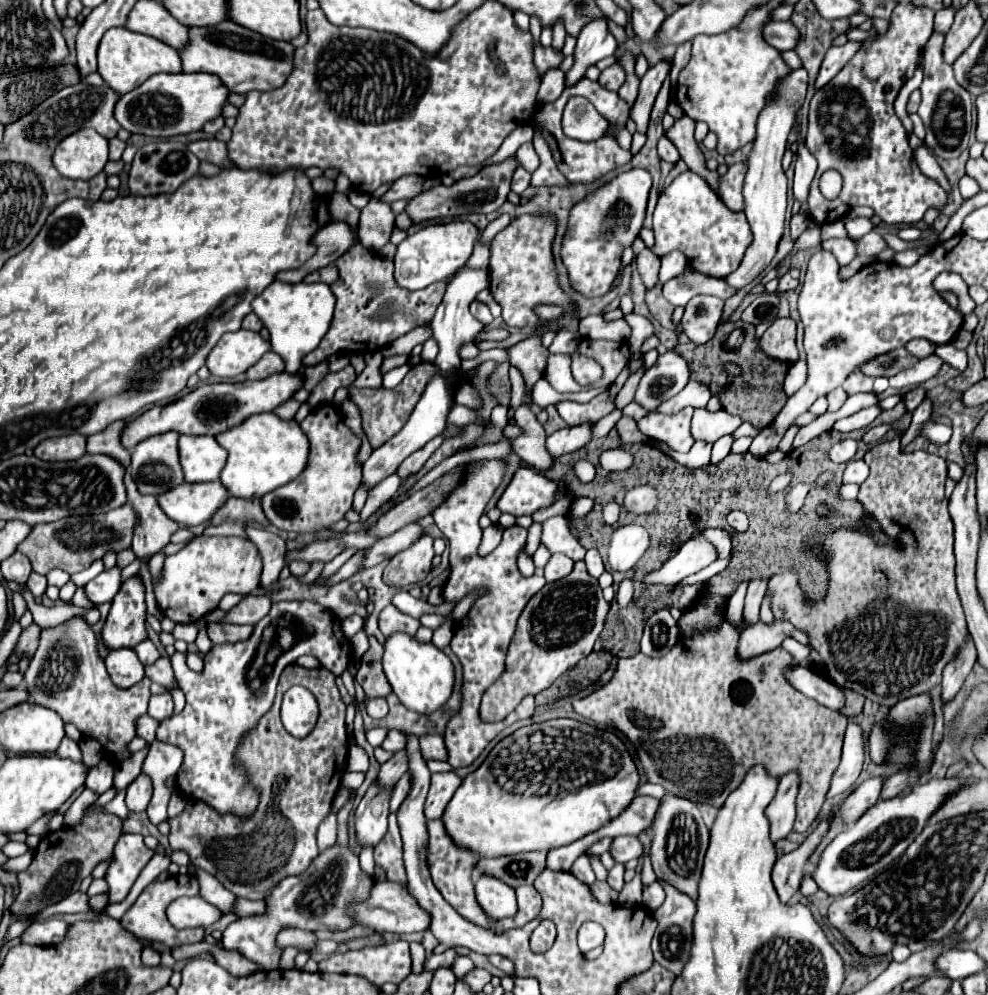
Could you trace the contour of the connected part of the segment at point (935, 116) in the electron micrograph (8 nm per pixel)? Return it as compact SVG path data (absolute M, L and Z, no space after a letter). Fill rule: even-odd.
M935 30L923 48L925 78L919 88L921 106L919 106L917 114L921 116L925 130L927 130L925 144L933 150L935 156L949 160L949 158L957 158L969 146L971 96L969 96L969 92L965 92L963 86L957 84L957 80L953 76L953 68L943 60L943 44L945 44L945 34Z

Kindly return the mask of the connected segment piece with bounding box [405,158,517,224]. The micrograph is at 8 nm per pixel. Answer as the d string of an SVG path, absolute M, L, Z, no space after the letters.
M507 158L505 162L487 166L487 168L483 168L479 174L475 174L475 176L471 176L471 178L457 180L457 182L451 184L451 186L445 186L445 184L431 186L429 190L425 190L425 192L421 192L419 196L411 198L411 200L407 202L407 206L405 206L405 212L409 214L409 218L411 218L415 224L425 222L425 220L435 220L435 218L465 216L465 214L471 214L471 212L477 212L477 214L497 212L497 210L501 208L501 204L507 200L513 168L517 168L517 162L515 162L513 158Z

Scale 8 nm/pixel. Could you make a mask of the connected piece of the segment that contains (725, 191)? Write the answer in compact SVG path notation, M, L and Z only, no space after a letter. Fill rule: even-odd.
M733 164L727 168L725 174L719 176L719 196L721 200L735 212L743 210L743 200L741 200L741 184L745 178L745 164Z

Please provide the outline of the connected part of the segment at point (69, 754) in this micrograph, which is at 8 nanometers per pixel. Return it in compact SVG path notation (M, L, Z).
M65 736L63 742L61 742L61 746L59 746L59 750L57 750L57 756L69 758L69 760L73 760L73 762L81 762L81 750L79 750L79 744L73 742L73 740L69 740L69 738Z

